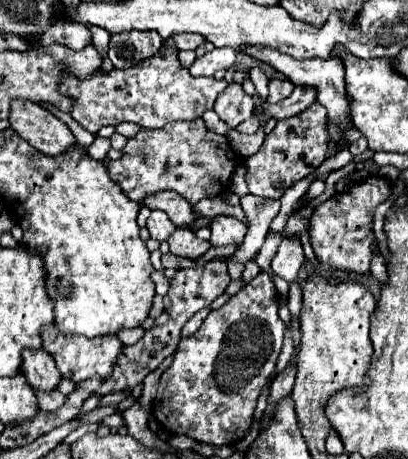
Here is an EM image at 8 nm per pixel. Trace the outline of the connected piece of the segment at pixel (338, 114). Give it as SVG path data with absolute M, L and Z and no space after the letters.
M244 47L242 49L246 55L260 59L268 65L272 65L276 71L280 71L286 79L290 79L294 85L302 85L302 87L314 87L316 89L316 99L318 103L322 103L328 109L328 119L330 121L350 121L350 99L346 97L346 89L344 89L344 65L340 59L306 59L306 61L298 61L290 55L284 55L280 51L274 51L272 47Z

